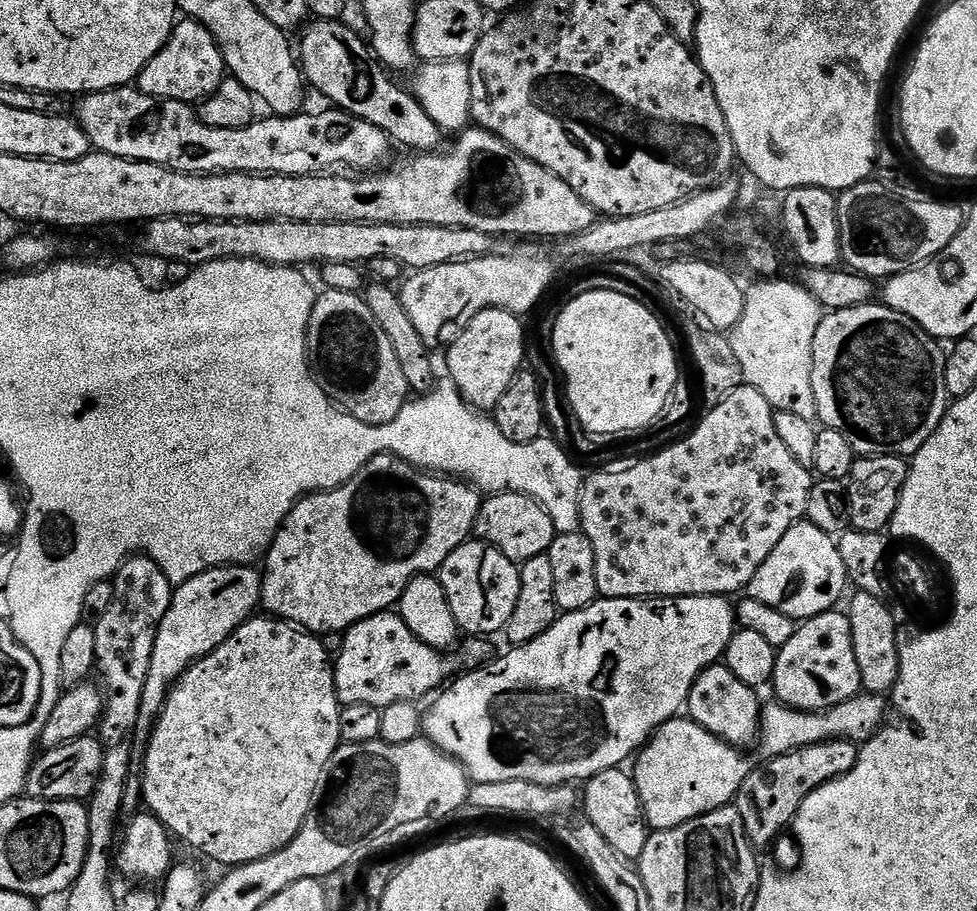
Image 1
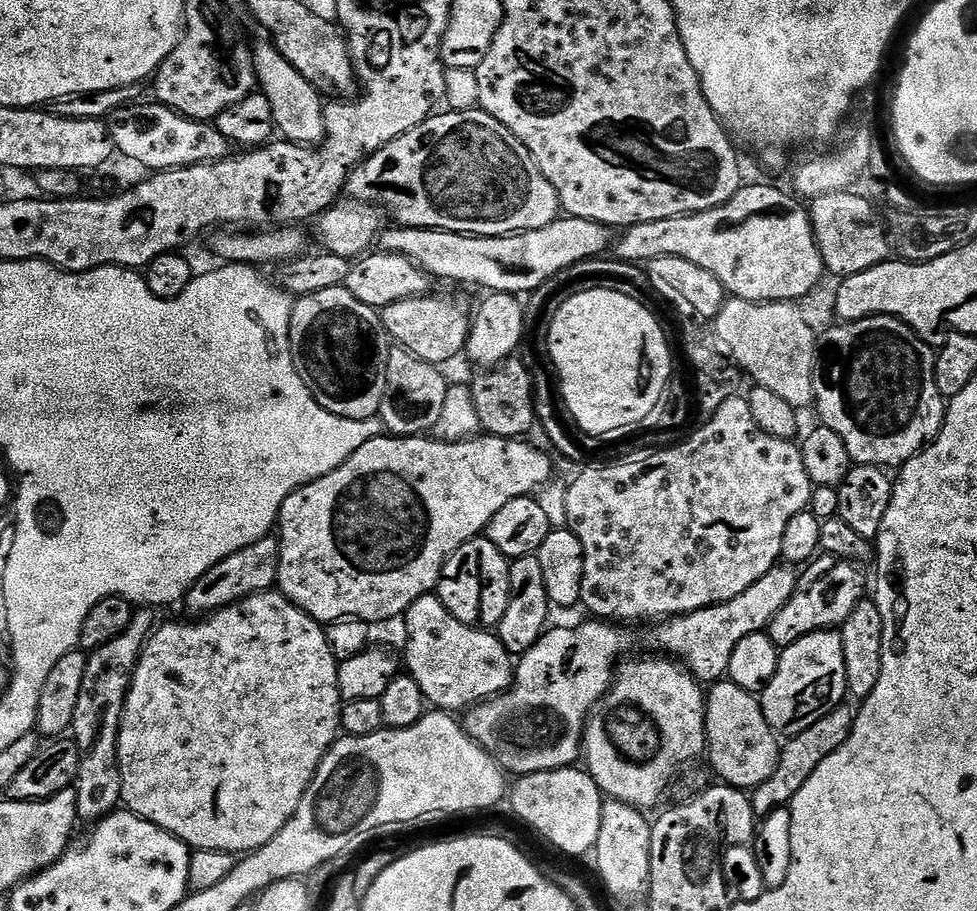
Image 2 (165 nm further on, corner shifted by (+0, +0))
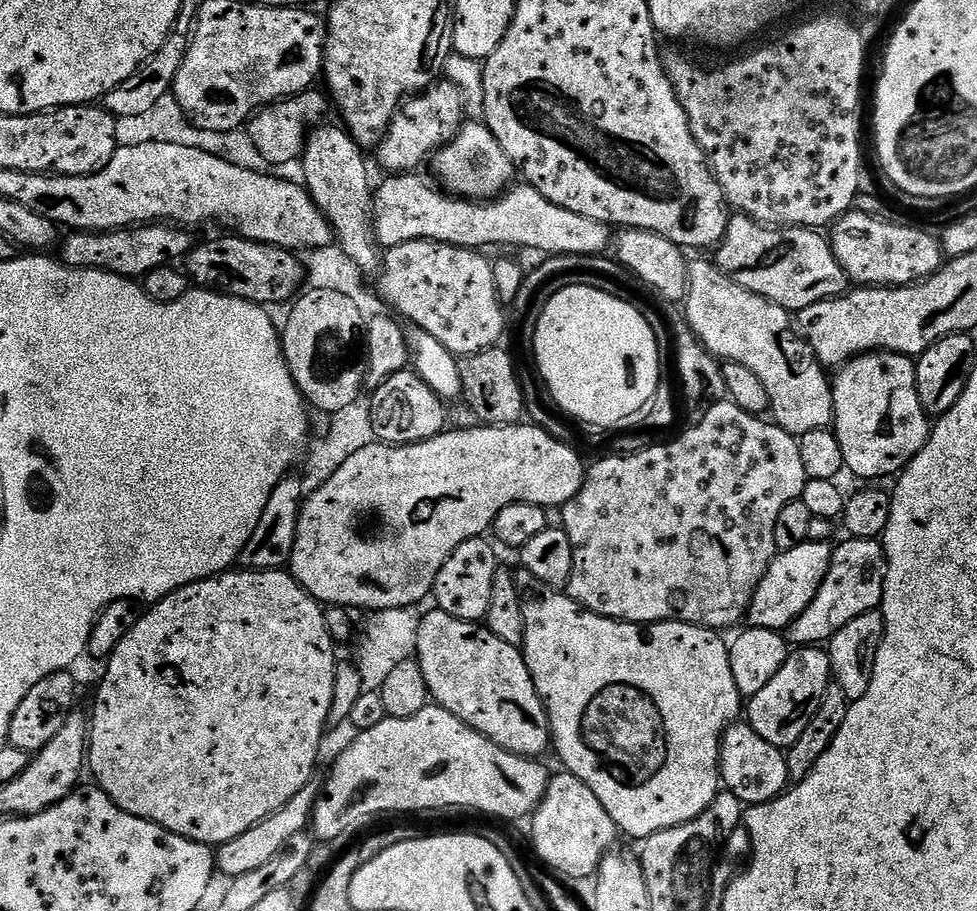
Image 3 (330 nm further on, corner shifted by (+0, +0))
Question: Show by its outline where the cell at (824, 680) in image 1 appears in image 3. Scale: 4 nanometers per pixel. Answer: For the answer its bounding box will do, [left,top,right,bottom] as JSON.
[746,646,832,750]

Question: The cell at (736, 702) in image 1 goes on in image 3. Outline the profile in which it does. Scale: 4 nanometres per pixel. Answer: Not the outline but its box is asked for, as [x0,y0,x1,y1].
[720,722,790,806]

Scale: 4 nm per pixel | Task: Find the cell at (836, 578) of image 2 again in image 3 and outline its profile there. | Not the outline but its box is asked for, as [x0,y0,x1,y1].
[786,538,886,646]

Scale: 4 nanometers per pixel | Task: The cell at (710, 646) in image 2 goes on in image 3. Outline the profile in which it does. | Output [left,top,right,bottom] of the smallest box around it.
[747,542,833,630]

